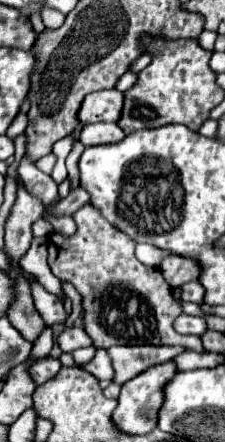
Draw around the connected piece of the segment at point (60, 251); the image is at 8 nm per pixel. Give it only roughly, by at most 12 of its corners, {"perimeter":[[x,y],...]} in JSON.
{"perimeter":[[93,204],[47,262],[81,294],[93,346],[171,344],[183,308]]}

